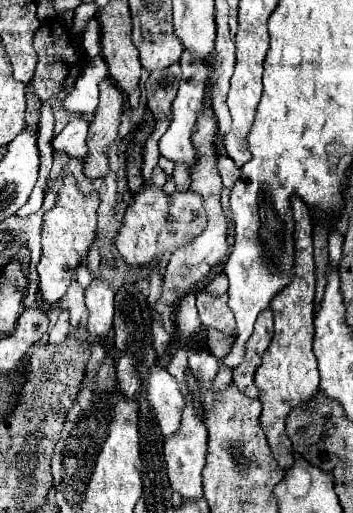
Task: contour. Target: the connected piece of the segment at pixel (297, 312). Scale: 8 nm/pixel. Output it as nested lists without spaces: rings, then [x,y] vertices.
[[[293,198],[295,220],[295,268],[293,282],[283,288],[271,302],[275,316],[275,336],[263,354],[263,362],[255,372],[255,384],[259,388],[259,400],[263,404],[261,428],[267,436],[271,452],[283,470],[293,466],[293,448],[285,432],[285,418],[289,412],[309,402],[319,392],[319,370],[313,354],[313,298],[315,298],[315,268],[313,268],[313,240],[311,240],[311,214],[309,208]]]

